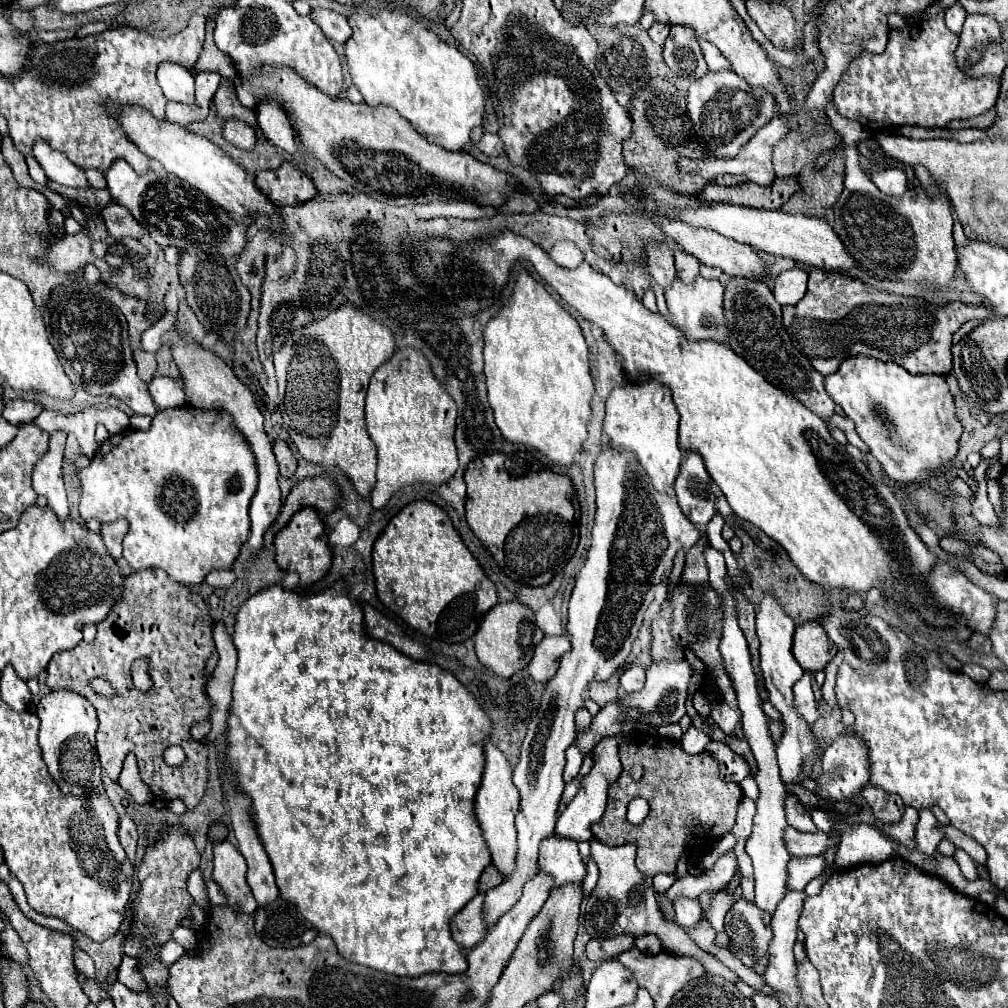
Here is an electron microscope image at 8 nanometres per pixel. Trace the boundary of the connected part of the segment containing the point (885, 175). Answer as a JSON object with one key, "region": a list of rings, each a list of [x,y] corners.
{"region":[[[881,169],[881,173],[871,173],[871,181],[889,195],[903,195],[905,187],[907,187],[907,175],[903,169]]]}

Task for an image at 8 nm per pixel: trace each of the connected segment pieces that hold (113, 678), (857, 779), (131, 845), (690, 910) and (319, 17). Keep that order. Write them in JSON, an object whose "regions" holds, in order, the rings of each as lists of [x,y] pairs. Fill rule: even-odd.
{"regions":[[[[143,569],[139,573],[133,573],[125,579],[123,595],[117,601],[117,605],[111,609],[109,617],[97,625],[97,639],[95,643],[81,641],[71,651],[55,653],[47,667],[47,685],[49,689],[71,689],[81,695],[85,695],[89,701],[93,701],[93,707],[97,709],[99,717],[99,729],[97,729],[97,755],[101,761],[101,767],[109,773],[113,781],[119,779],[123,759],[127,753],[135,753],[137,765],[141,771],[141,779],[151,787],[153,795],[157,799],[167,797],[167,787],[181,787],[181,797],[185,803],[199,803],[203,799],[203,785],[207,789],[209,769],[207,769],[207,743],[199,743],[189,735],[189,729],[193,723],[211,719],[211,699],[207,695],[207,661],[215,651],[215,641],[211,637],[211,625],[213,619],[209,615],[209,605],[199,593],[191,593],[189,587],[177,585],[175,581],[169,581],[167,573],[163,569]],[[139,657],[149,657],[149,673],[153,677],[153,687],[149,691],[139,691],[133,685],[131,679],[131,663]],[[95,677],[105,677],[115,689],[115,697],[101,697],[95,693],[89,683]],[[169,745],[181,745],[185,749],[187,759],[179,767],[169,767],[163,758],[163,751]]],[[[855,731],[841,733],[825,749],[815,771],[817,771],[815,775],[819,775],[815,779],[815,783],[817,783],[815,795],[819,799],[845,801],[845,799],[857,795],[861,791],[861,787],[865,787],[869,783],[869,751],[865,749],[865,743],[861,741],[861,737],[857,737]]],[[[129,815],[119,819],[119,841],[127,849],[127,857],[135,861],[135,845],[137,845],[137,825]]],[[[677,897],[675,913],[677,913],[677,925],[683,929],[697,927],[699,919],[703,917],[699,899],[691,899],[691,897]]],[[[315,7],[315,9],[311,9],[309,15],[313,15],[313,21],[321,27],[325,37],[329,37],[333,41],[339,41],[339,43],[345,43],[349,39],[351,27],[341,13],[335,13],[331,9]]]]}

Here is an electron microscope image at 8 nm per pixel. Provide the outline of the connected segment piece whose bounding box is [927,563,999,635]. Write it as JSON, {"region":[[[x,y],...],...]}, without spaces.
{"region":[[[937,563],[933,573],[927,577],[927,589],[931,589],[933,599],[941,605],[951,609],[953,613],[961,615],[967,619],[967,625],[971,629],[977,629],[979,633],[989,635],[989,629],[993,625],[993,617],[995,617],[995,605],[997,605],[997,597],[979,589],[977,585],[973,585],[957,567],[949,567],[947,563]]]}

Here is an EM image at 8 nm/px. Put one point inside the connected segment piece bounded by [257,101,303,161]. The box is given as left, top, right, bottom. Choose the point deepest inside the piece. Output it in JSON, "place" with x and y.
{"place":[276,128]}

